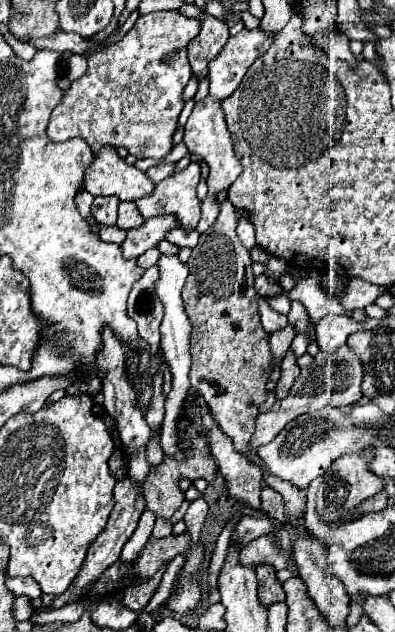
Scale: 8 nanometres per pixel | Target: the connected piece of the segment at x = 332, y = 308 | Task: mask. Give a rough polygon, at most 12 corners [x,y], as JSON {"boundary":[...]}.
{"boundary":[[321,274],[301,278],[285,296],[299,300],[311,318],[311,332],[327,314],[346,315],[317,286]]}

